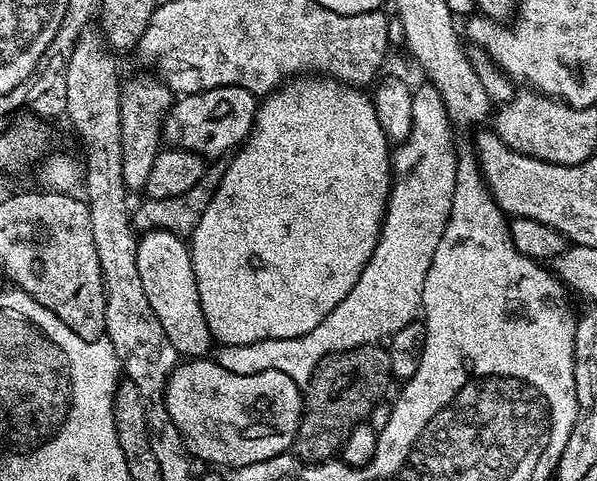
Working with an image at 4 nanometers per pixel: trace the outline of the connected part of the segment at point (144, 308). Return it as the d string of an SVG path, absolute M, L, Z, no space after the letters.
M87 28L78 38L73 54L66 66L64 79L63 101L65 111L75 127L79 141L83 147L85 161L83 160L83 186L87 189L85 202L89 209L89 225L93 229L93 245L97 245L97 261L101 261L101 273L105 285L105 325L107 330L105 338L113 345L119 358L122 374L137 385L137 389L145 397L158 396L171 370L180 362L181 356L170 344L161 322L154 316L153 309L149 307L148 298L141 287L140 274L137 273L137 235L133 230L133 219L123 206L127 203L128 188L122 173L122 147L120 141L120 82L115 75L114 56L106 49L102 36L94 29Z

